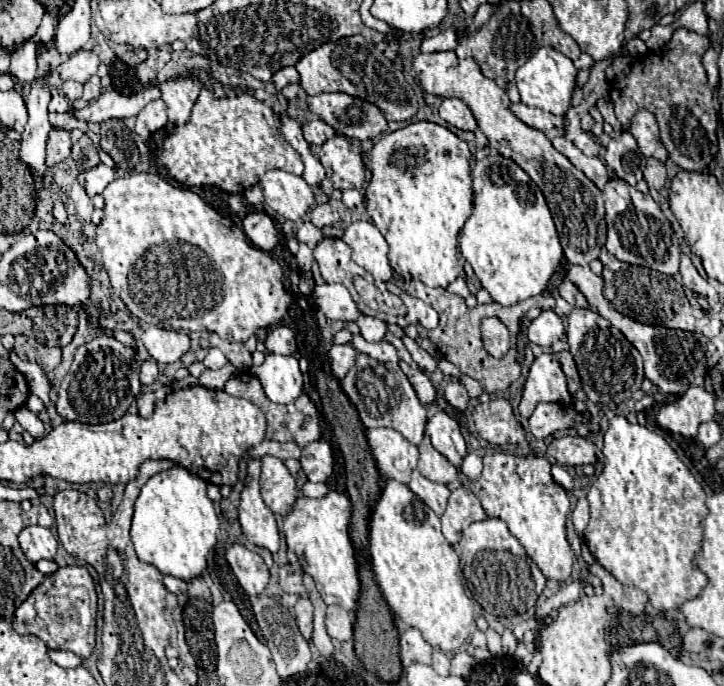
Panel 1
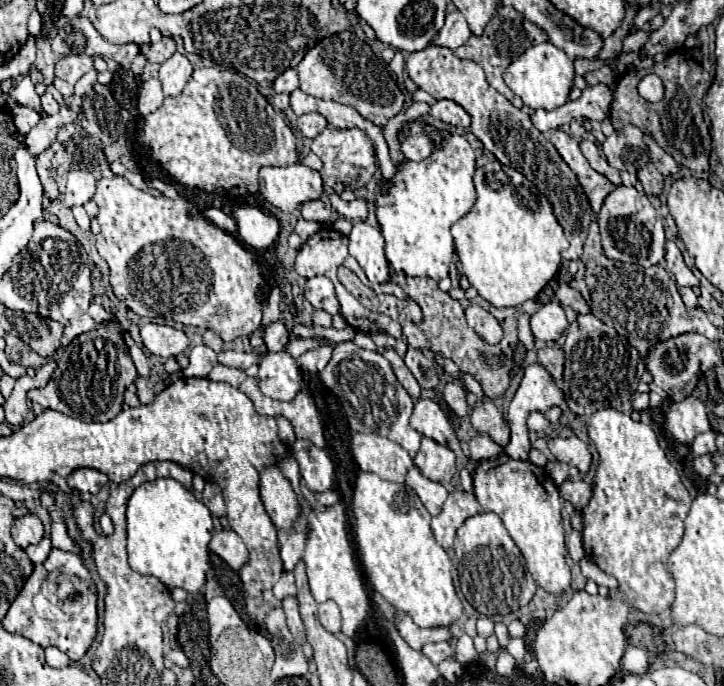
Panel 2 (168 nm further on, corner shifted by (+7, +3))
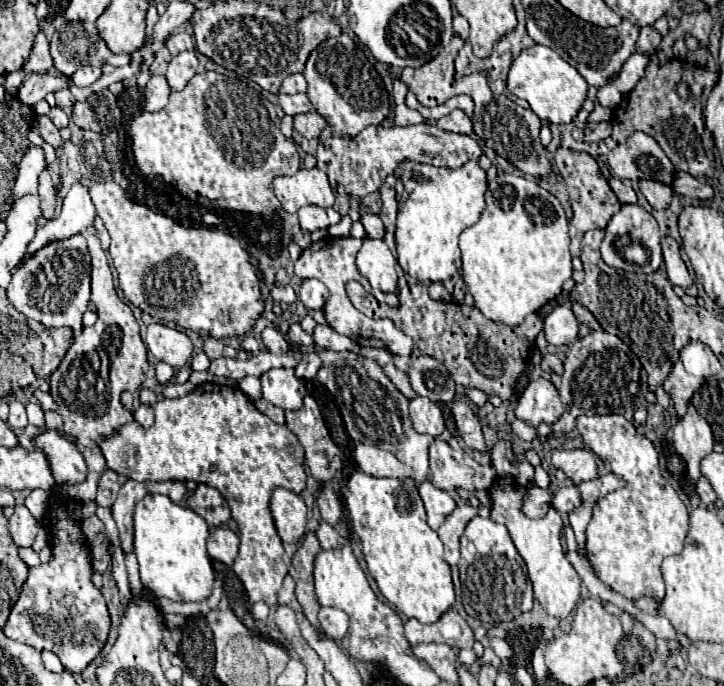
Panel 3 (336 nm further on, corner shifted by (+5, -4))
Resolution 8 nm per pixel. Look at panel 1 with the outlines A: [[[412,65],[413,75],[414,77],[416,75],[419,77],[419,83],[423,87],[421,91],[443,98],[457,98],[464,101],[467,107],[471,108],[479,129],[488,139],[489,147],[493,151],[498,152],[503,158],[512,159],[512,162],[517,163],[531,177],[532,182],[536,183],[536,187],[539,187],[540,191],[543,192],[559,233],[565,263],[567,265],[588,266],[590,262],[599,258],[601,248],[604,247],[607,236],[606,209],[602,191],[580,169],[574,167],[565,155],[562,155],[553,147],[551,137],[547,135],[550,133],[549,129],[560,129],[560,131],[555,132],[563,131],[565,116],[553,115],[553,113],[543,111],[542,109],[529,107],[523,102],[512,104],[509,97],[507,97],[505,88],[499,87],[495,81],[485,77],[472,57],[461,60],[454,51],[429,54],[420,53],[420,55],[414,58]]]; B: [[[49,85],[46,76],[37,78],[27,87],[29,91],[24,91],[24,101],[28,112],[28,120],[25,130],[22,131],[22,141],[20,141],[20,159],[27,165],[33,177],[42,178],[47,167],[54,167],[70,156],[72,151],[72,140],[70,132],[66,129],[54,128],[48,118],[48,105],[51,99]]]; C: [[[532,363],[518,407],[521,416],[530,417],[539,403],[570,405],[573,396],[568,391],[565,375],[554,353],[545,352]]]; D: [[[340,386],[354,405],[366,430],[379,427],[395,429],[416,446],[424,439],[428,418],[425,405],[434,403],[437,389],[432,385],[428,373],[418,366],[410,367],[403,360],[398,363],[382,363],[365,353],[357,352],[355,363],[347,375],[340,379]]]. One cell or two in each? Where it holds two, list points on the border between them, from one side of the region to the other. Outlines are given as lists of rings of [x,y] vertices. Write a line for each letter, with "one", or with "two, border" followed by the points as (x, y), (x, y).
A: two, border (512, 104), (510, 108), (525, 123), (532, 128), (547, 133)
B: two, border (54, 128), (49, 133), (45, 143), (45, 163), (47, 166)
C: one
D: two, border (398, 363), (400, 370), (406, 376), (418, 400), (424, 406)

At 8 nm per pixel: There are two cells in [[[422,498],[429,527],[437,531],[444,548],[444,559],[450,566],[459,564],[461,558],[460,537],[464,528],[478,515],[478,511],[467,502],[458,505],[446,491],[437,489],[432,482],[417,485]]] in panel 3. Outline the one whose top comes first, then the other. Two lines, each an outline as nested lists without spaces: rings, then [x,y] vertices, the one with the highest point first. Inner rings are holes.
[[[432,482],[421,483],[417,488],[427,513],[428,525],[432,530],[438,531],[458,504],[446,491],[434,487]]]
[[[467,502],[464,505],[457,505],[451,515],[446,517],[444,524],[438,528],[437,534],[442,541],[444,548],[444,559],[450,566],[459,564],[461,558],[460,537],[464,528],[478,515],[478,511]]]

